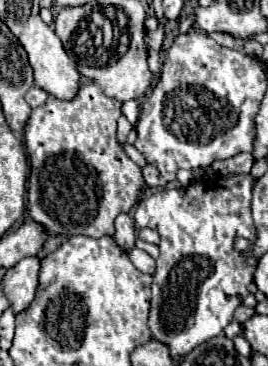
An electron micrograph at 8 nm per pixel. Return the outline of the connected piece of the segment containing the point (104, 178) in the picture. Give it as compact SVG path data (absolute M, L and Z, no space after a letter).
M83 83L73 101L61 101L49 97L45 105L33 109L25 127L25 147L31 165L29 175L29 215L41 223L51 235L87 235L103 237L113 235L113 221L119 213L129 213L139 199L143 177L141 169L127 157L117 143L117 119L121 115L121 103L107 97L97 83Z

